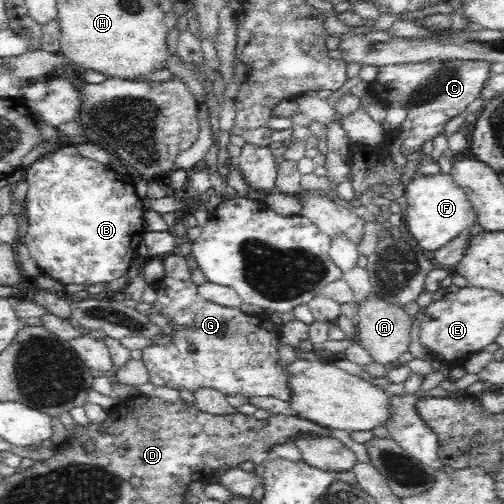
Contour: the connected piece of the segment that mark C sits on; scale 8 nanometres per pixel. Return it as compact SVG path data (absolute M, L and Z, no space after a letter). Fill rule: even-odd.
M426 60L380 66L368 90L377 104L386 108L386 102L400 102L408 110L400 132L404 138L402 152L408 154L420 150L427 140L444 135L447 122L466 112L467 106L481 96L480 91L492 74L490 65L488 61Z

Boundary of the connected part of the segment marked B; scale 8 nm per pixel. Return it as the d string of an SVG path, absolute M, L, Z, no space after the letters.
M64 146L40 157L28 168L23 180L30 184L26 200L26 212L30 226L25 235L25 243L39 270L62 283L100 284L126 276L137 256L138 246L143 242L144 207L138 197L135 182L129 175L118 174L108 165L99 164L80 156L77 146Z

